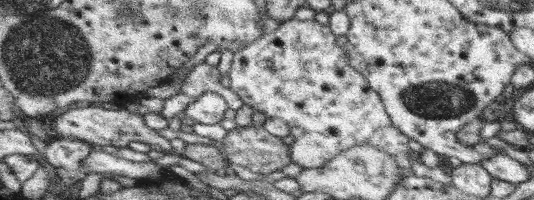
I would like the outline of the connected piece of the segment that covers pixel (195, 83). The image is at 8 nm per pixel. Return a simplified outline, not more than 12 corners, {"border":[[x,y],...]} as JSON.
{"border":[[203,62],[179,85],[177,95],[220,94],[229,111],[244,104],[226,89],[217,66]]}

